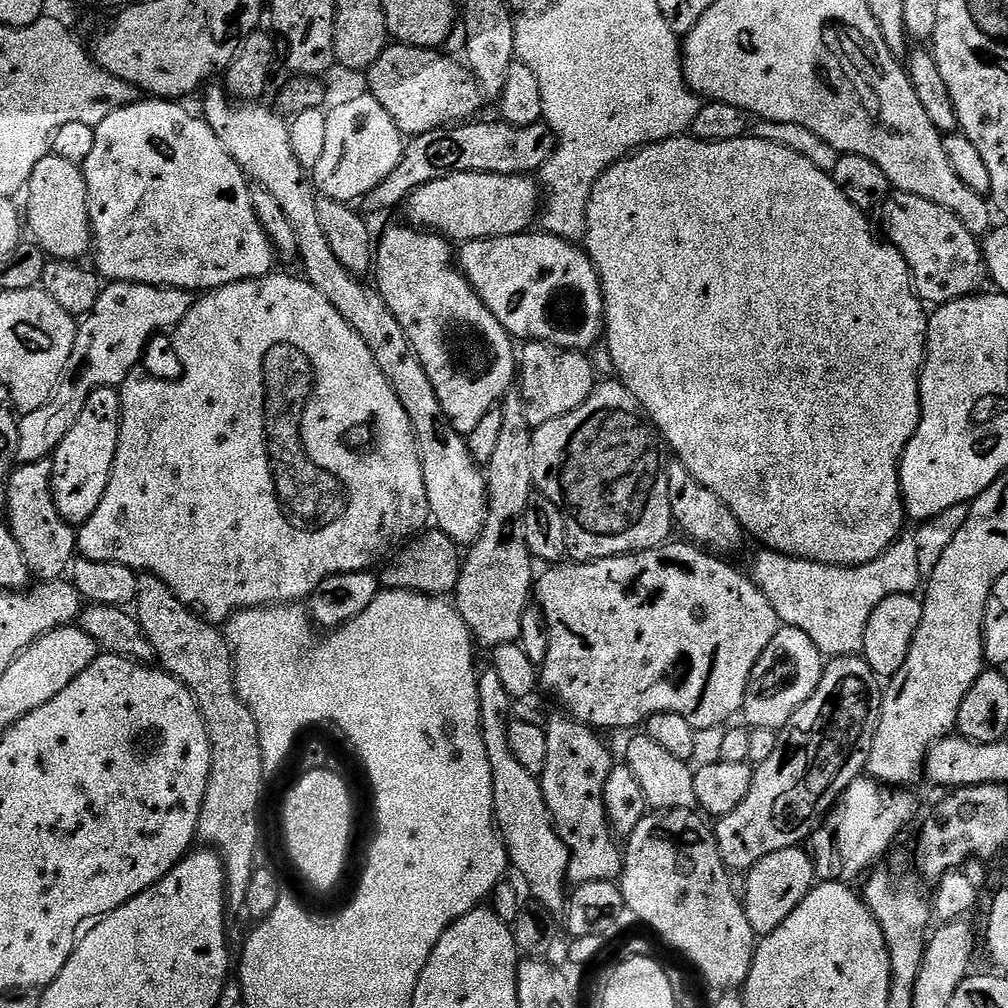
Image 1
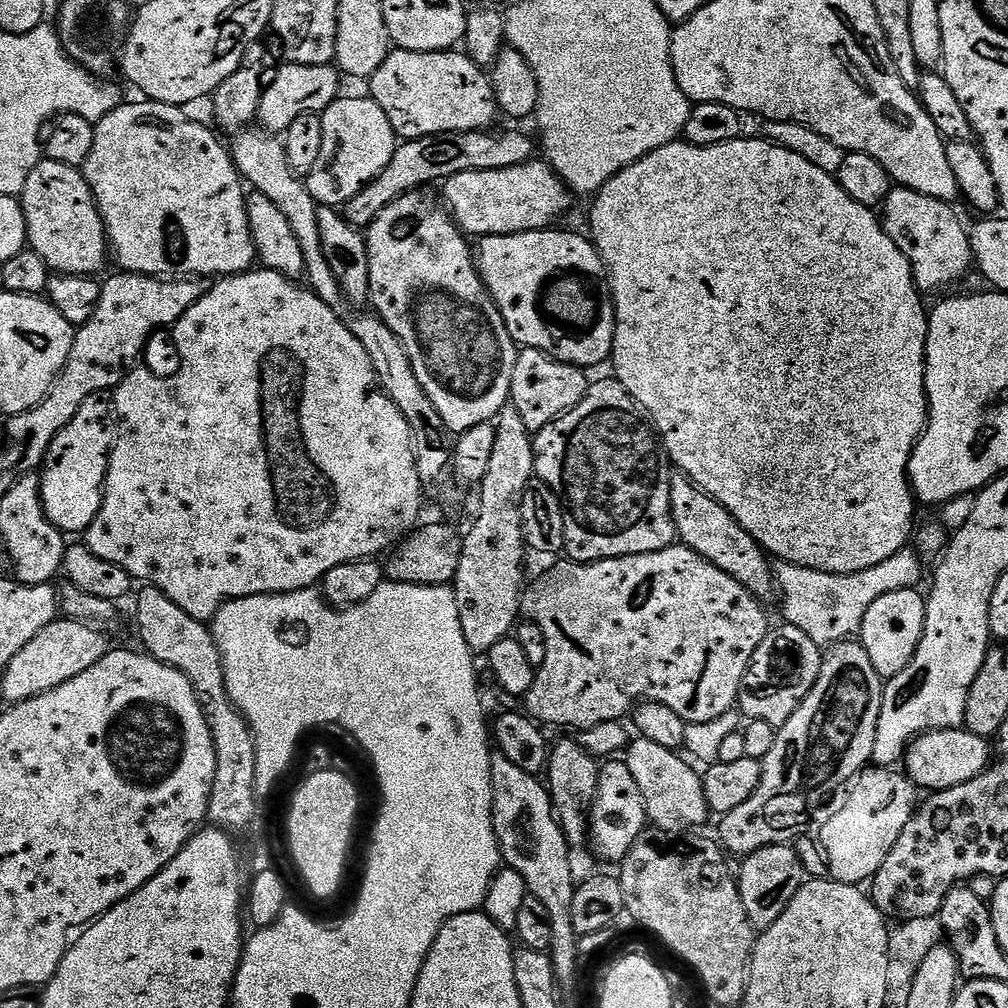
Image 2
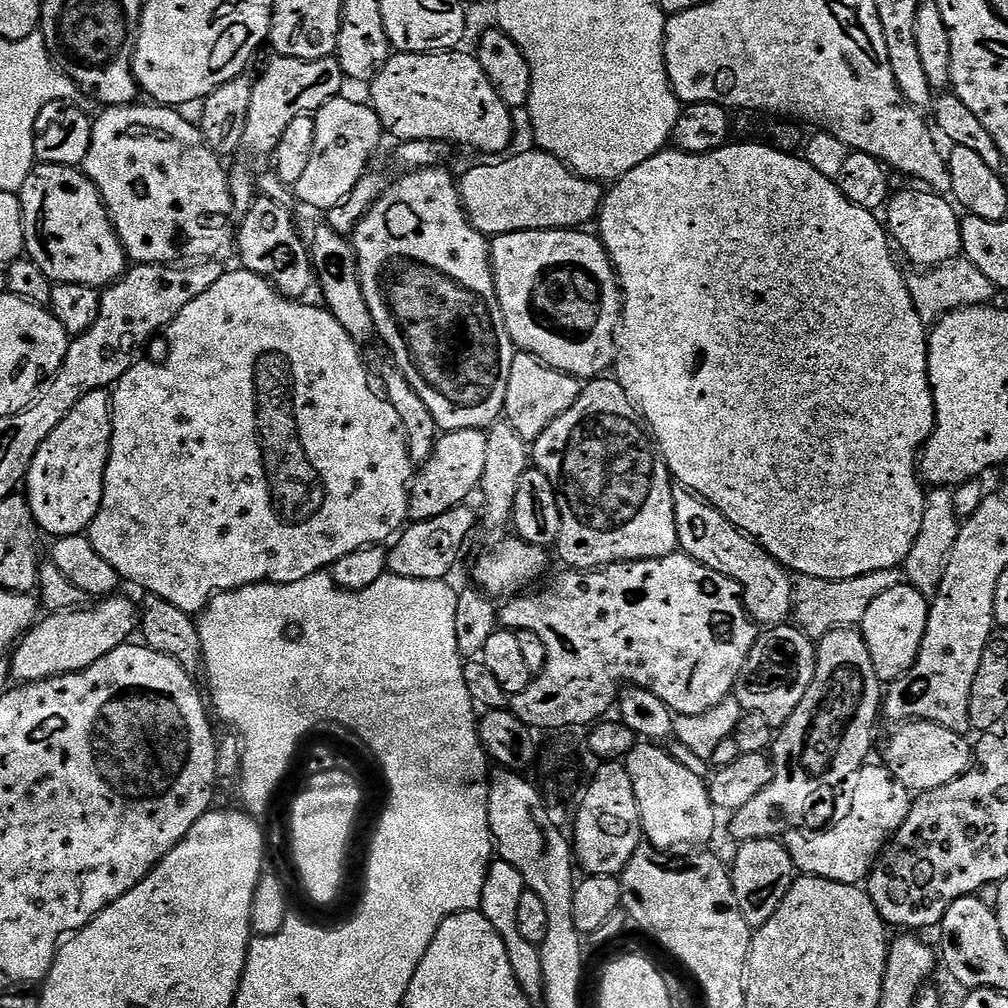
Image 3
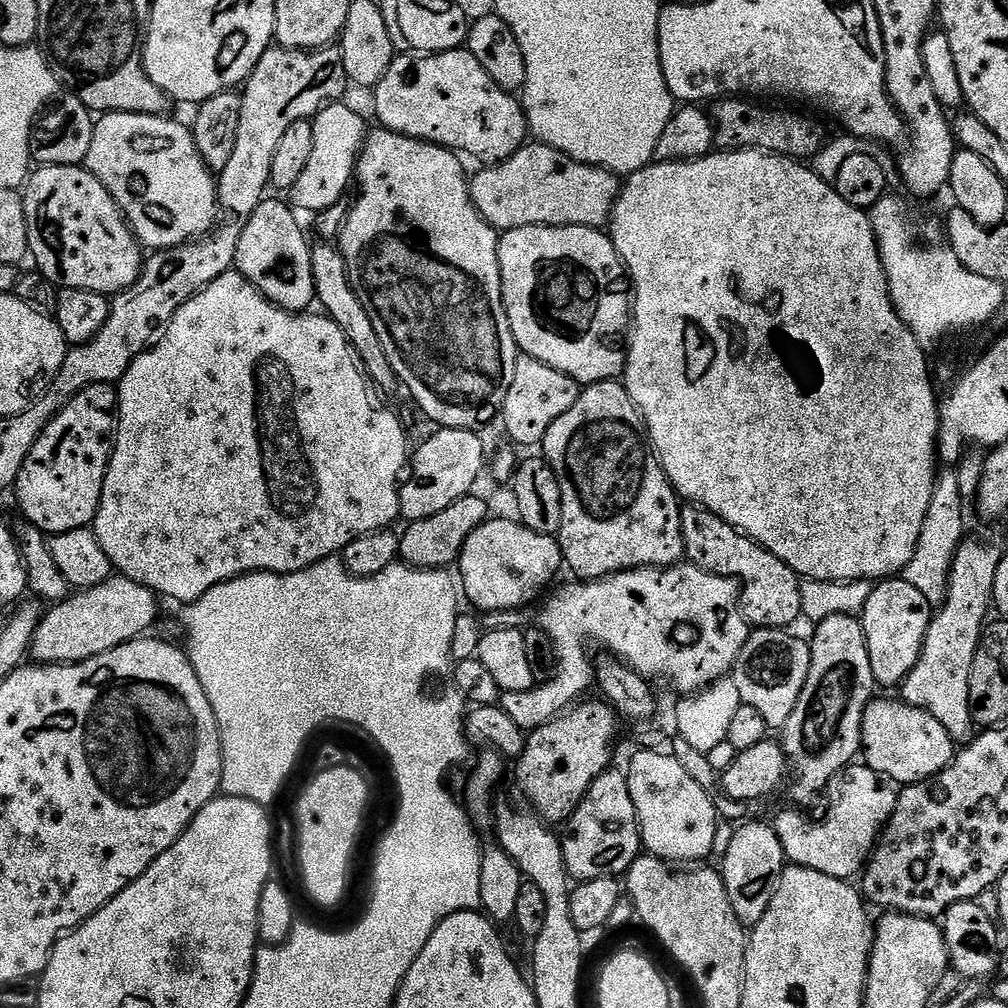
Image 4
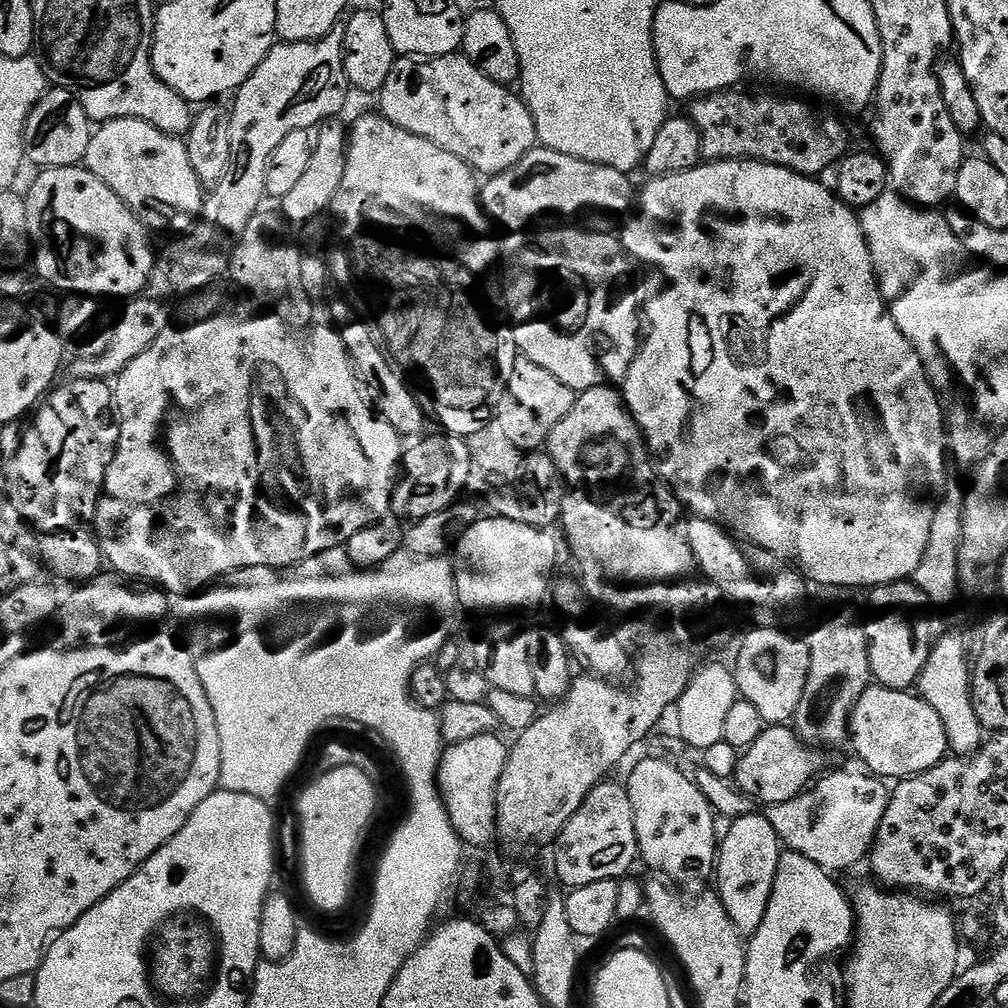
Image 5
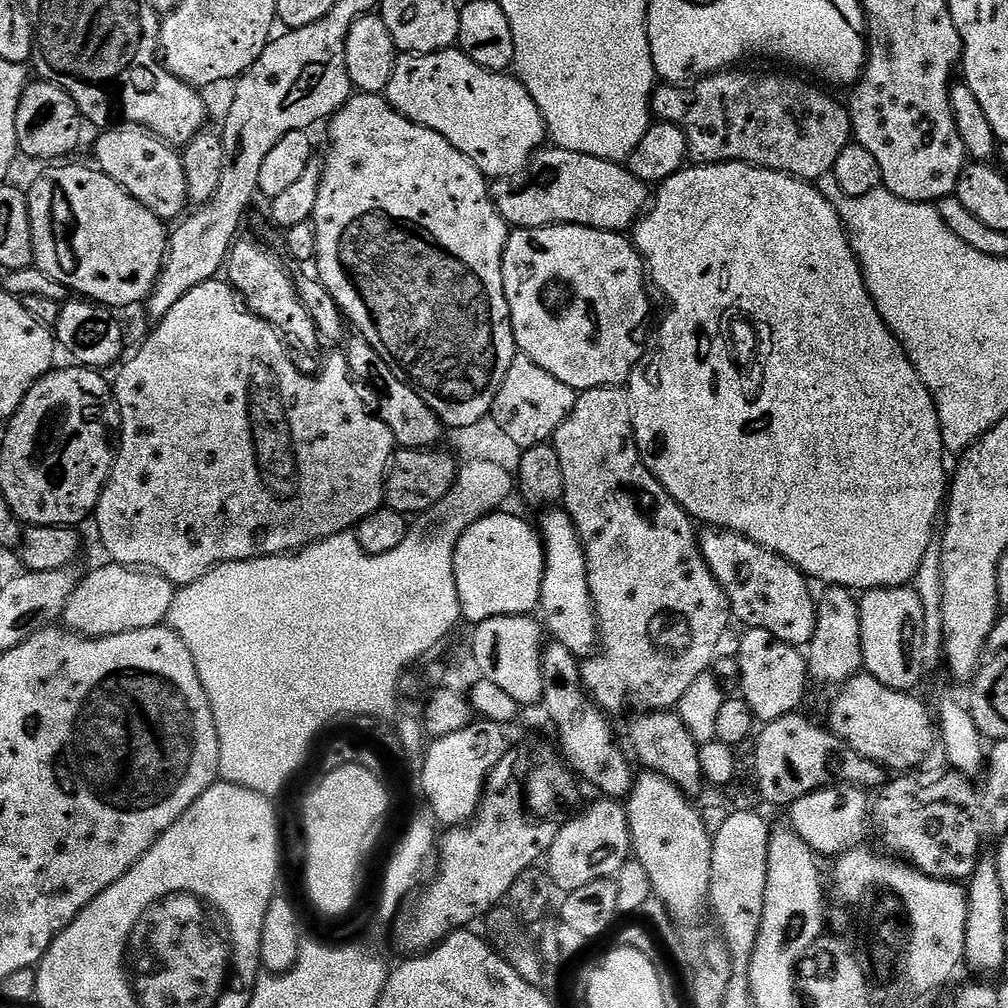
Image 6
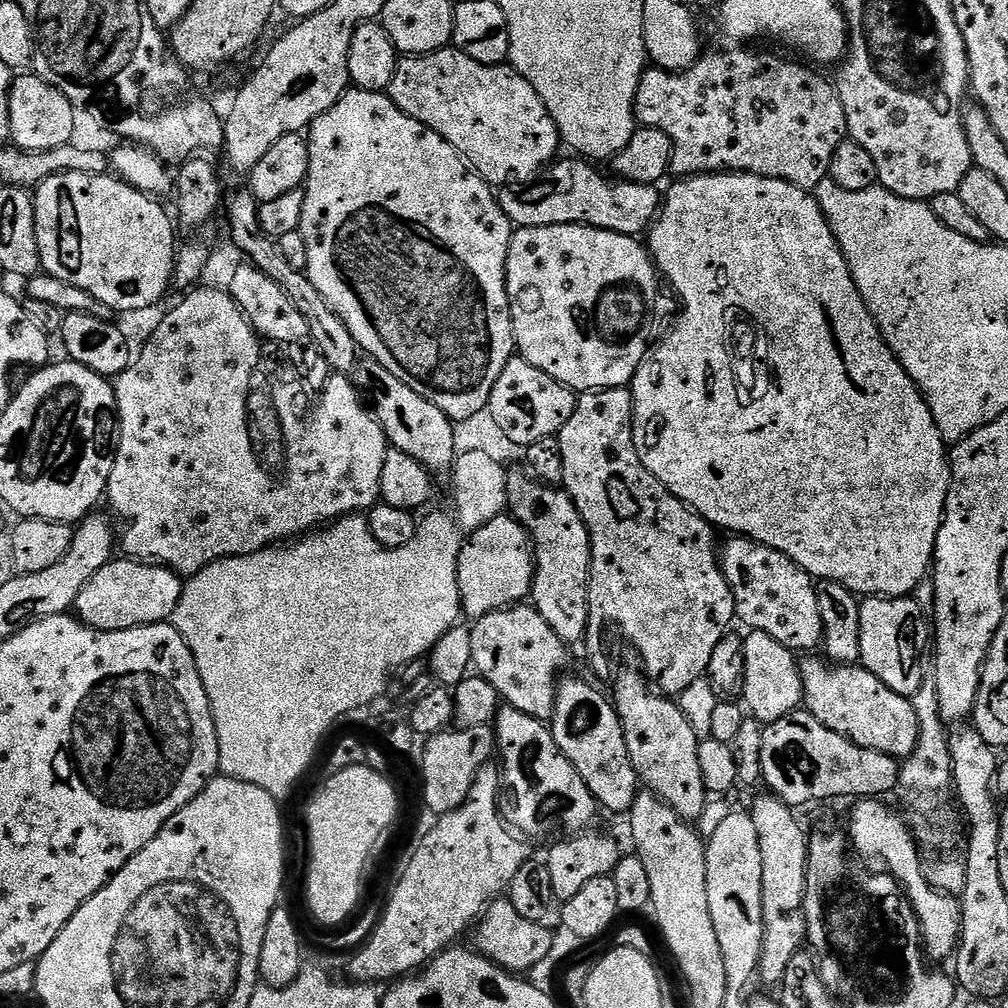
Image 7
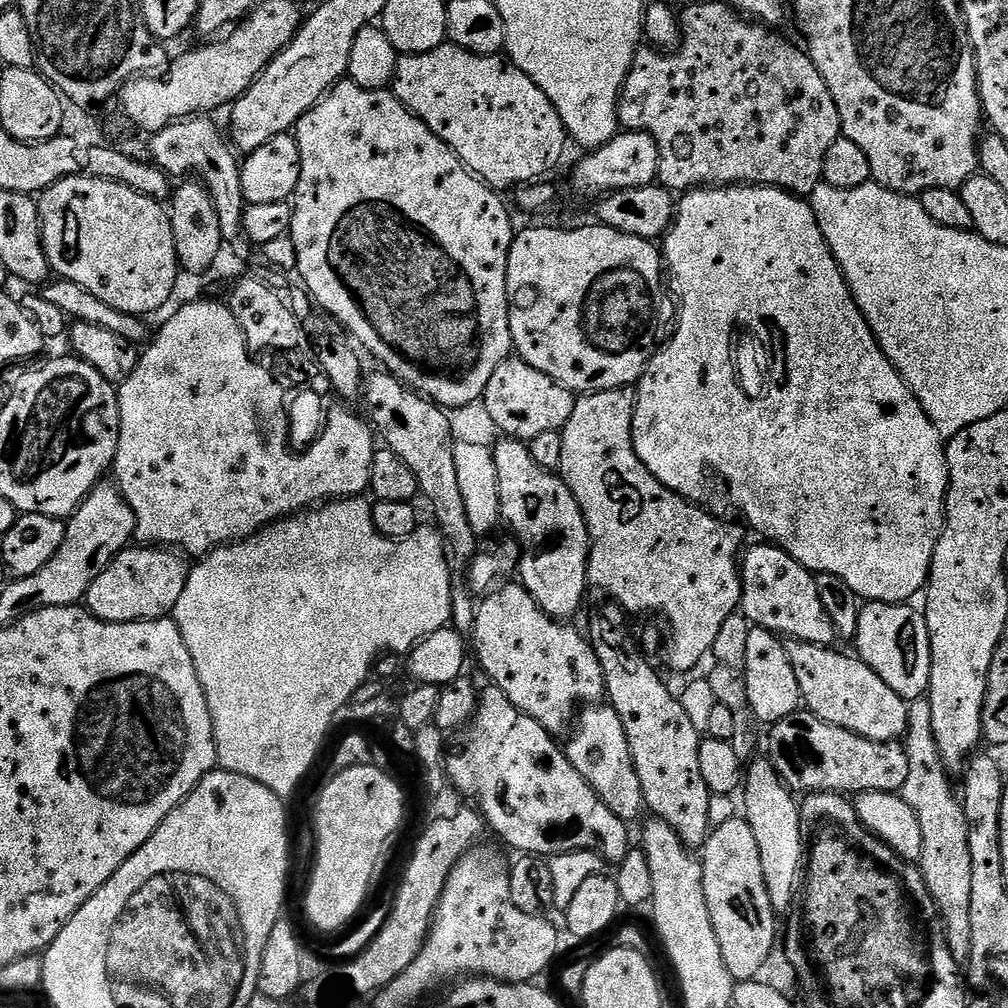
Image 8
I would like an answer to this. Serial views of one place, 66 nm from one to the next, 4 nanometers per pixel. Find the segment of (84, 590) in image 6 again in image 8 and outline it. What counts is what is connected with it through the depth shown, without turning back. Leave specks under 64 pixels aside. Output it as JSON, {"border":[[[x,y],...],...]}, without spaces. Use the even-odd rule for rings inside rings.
{"border":[[[129,546],[113,558],[94,578],[86,597],[86,607],[100,620],[111,624],[163,620],[171,617],[186,582],[190,564],[183,555],[164,546]]]}

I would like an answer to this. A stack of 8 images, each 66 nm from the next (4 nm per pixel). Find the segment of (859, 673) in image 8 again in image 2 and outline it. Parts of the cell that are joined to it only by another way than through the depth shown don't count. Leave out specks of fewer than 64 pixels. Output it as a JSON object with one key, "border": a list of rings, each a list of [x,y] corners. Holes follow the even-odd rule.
{"border":[[[964,728],[924,732],[908,745],[908,750],[902,757],[902,768],[917,789],[924,791],[925,788],[925,793],[950,790],[962,782],[970,782],[970,778],[978,778],[978,774],[987,770],[994,756],[993,749],[991,752],[988,744],[985,737]]]}

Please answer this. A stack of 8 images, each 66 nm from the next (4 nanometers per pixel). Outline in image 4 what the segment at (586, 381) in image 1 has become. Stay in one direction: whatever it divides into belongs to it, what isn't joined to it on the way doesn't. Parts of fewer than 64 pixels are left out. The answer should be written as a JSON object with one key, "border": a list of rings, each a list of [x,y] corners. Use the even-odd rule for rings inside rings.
{"border":[[[517,355],[504,405],[498,413],[503,431],[506,434],[508,431],[513,445],[521,444],[524,448],[543,445],[546,430],[550,430],[550,426],[554,426],[554,422],[558,422],[558,418],[562,418],[562,414],[574,406],[574,402],[578,402],[581,391],[581,385],[574,378],[546,366],[546,362],[538,362],[538,358],[533,356]]]}

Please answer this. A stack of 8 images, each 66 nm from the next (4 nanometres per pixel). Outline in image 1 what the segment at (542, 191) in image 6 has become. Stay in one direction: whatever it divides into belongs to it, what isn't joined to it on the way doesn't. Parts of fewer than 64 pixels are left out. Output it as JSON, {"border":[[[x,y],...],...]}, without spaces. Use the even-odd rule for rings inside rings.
{"border":[[[463,172],[462,174],[450,174],[446,178],[438,178],[426,186],[417,188],[408,197],[406,209],[408,208],[408,216],[413,220],[409,221],[413,225],[424,230],[435,230],[449,241],[463,242],[466,240],[490,240],[494,236],[518,236],[522,232],[529,231],[531,224],[528,223],[531,220],[533,223],[537,219],[538,205],[541,200],[541,189],[531,175],[503,176],[485,172]]]}

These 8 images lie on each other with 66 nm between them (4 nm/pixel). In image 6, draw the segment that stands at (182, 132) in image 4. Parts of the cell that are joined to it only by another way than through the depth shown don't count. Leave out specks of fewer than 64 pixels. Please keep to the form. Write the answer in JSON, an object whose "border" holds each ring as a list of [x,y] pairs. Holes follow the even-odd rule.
{"border":[[[112,126],[101,131],[96,140],[95,167],[122,186],[142,206],[149,208],[160,220],[176,222],[189,207],[188,183],[181,153],[167,140],[160,139],[146,128]]]}

